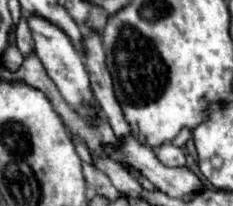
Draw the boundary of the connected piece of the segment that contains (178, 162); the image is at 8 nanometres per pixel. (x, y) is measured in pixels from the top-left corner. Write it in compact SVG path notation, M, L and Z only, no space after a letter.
M172 142L162 144L162 146L156 150L156 158L158 158L164 166L184 166L184 164L186 164L184 150L178 148L178 146L174 146Z

